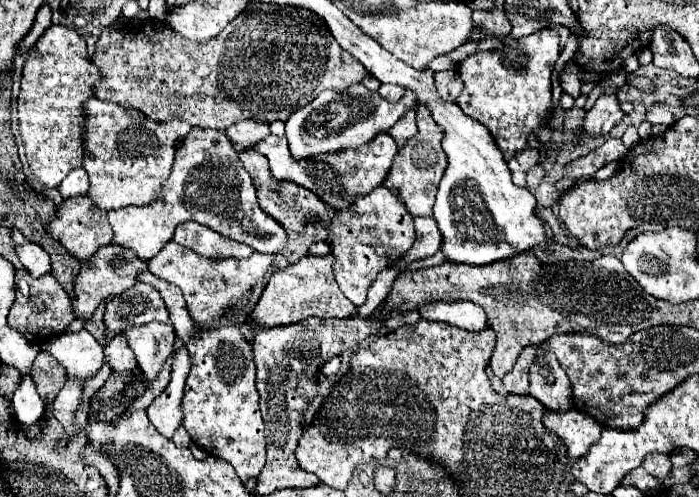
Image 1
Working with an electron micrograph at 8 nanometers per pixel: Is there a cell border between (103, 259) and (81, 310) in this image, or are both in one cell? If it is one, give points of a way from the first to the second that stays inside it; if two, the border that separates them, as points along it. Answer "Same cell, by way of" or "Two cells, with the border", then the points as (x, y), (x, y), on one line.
Same cell, by way of (87, 307)

